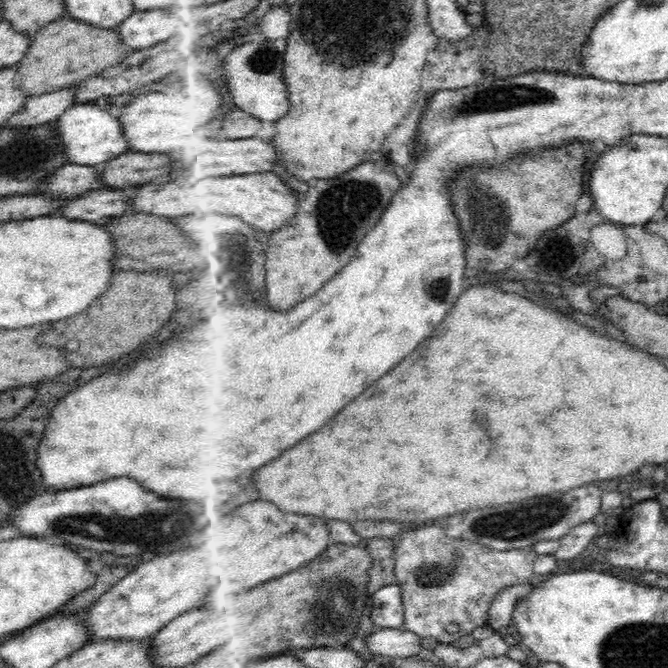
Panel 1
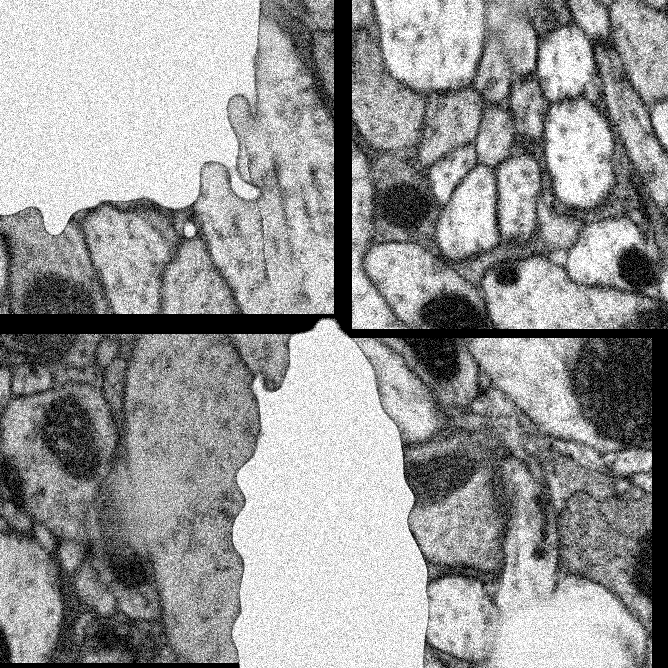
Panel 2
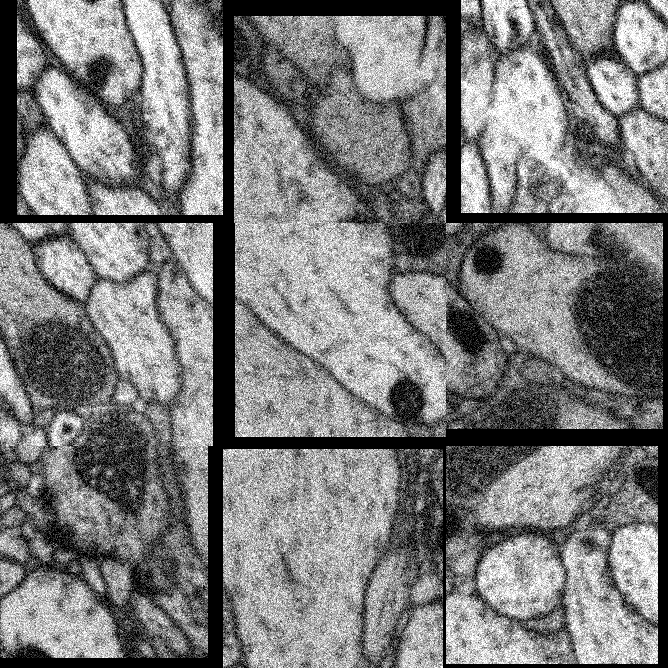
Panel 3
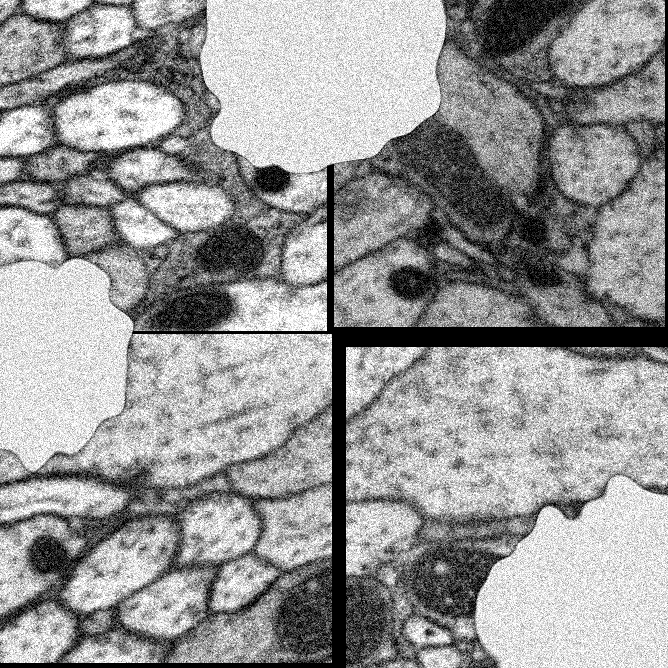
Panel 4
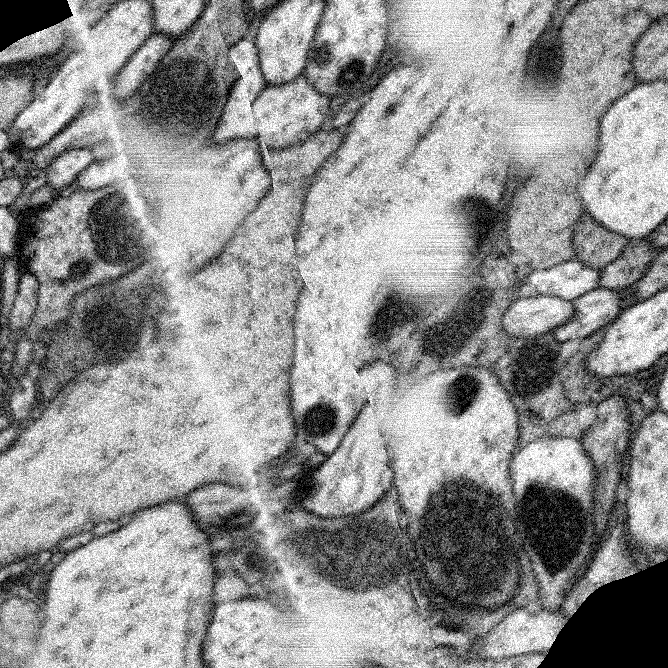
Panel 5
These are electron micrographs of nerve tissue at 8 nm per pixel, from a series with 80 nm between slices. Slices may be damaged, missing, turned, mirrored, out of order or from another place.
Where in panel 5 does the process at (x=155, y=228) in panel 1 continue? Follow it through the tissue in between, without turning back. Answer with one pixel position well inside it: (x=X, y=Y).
(x=596, y=247)

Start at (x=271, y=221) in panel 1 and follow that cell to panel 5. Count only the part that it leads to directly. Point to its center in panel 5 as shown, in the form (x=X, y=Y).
(x=535, y=315)

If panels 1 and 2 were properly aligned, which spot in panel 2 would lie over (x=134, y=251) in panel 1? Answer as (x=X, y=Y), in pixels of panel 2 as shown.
(x=440, y=122)

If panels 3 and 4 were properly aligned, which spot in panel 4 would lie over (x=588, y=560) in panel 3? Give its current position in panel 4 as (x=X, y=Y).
(x=591, y=102)

